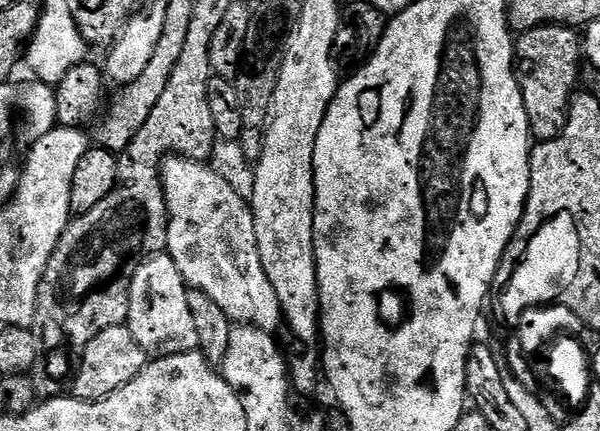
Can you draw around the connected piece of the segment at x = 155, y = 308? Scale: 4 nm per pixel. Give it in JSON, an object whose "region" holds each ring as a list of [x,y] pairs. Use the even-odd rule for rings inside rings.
{"region":[[[155,254],[139,263],[130,283],[126,324],[132,338],[151,357],[175,356],[197,349],[196,325],[192,310],[188,310],[188,285],[168,254]]]}

